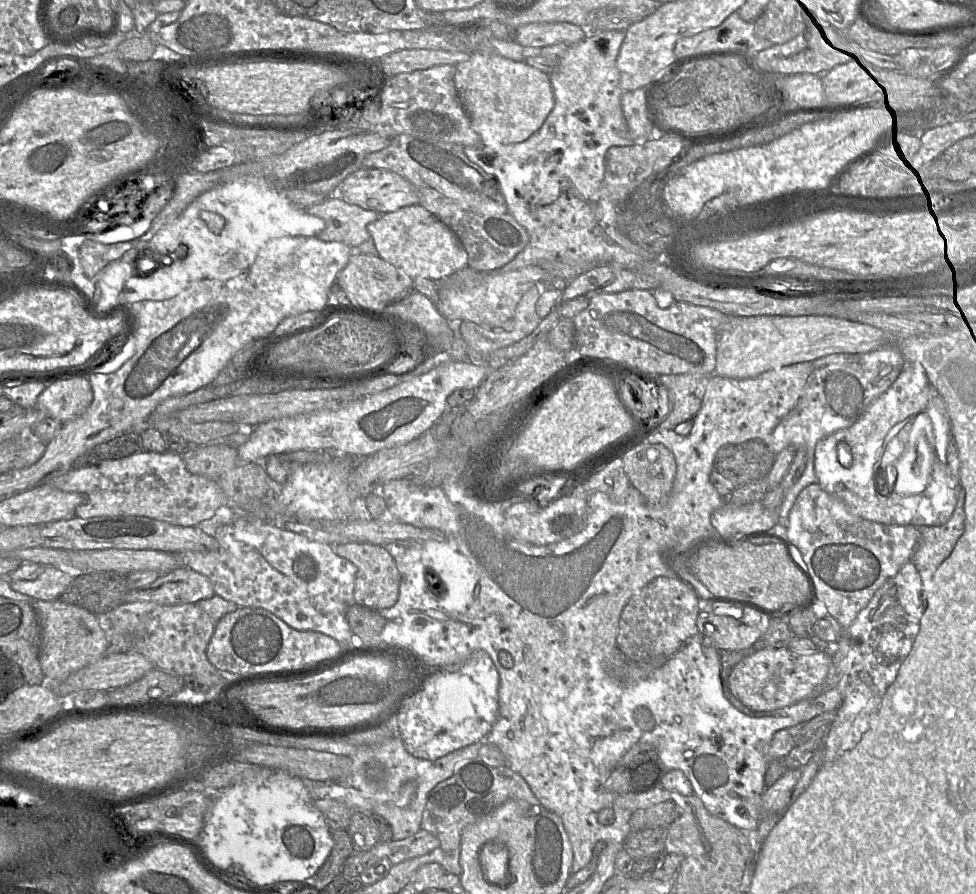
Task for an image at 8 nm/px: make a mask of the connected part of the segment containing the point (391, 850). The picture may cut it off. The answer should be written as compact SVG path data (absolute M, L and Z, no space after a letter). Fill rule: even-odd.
M420 829L402 840L378 842L369 851L378 858L387 858L391 866L403 861L426 855L439 846L439 840Z

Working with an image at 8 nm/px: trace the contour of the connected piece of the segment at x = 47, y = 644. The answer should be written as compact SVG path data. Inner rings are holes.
M60 599L34 601L33 608L41 626L40 663L44 675L54 681L63 681L71 673L93 663L108 653L109 635L107 627L100 623L98 616L78 606L67 604Z

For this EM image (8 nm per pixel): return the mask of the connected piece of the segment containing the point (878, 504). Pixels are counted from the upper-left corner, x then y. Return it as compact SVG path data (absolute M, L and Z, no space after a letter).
M905 363L900 375L851 427L823 439L815 447L814 469L817 483L842 500L848 509L864 519L886 525L925 527L941 525L953 514L960 495L959 458L949 466L941 461L934 465L930 480L912 480L910 463L895 464L886 479L879 474L879 456L890 432L906 420L924 411L929 385L919 363Z

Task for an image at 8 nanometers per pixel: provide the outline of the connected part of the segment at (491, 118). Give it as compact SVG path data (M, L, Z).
M471 53L467 60L455 66L454 82L459 100L473 128L479 133L485 145L525 141L542 126L555 104L548 74L538 68L515 62L496 53Z

